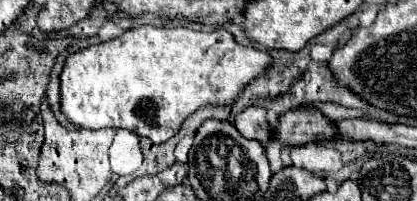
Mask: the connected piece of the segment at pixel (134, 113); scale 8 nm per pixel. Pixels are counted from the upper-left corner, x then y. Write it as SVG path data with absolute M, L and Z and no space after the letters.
M141 25L125 31L113 41L91 45L65 59L61 73L61 111L71 123L83 129L127 129L153 143L165 143L177 135L181 123L199 107L217 103L229 105L251 79L269 67L269 63L271 57L267 51L241 47L223 27L211 33L201 33L187 27L167 29Z

